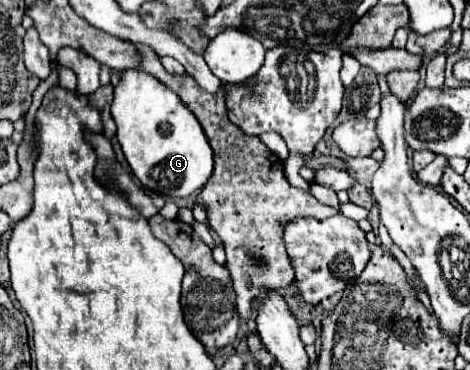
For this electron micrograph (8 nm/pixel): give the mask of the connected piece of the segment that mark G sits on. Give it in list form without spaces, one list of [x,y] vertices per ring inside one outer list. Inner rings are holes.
[[[136,68],[124,70],[120,74],[120,82],[114,86],[110,112],[126,162],[144,186],[156,184],[154,190],[158,194],[188,198],[208,182],[214,160],[206,134],[196,116],[182,104],[178,94],[166,88],[158,78]],[[164,124],[170,126],[168,132],[162,132]]]

